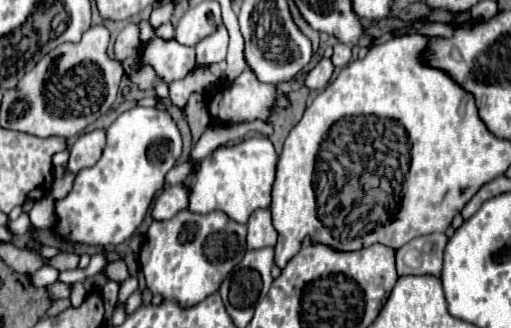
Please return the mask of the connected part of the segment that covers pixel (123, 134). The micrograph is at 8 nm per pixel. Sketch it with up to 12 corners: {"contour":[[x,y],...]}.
{"contour":[[133,107],[55,203],[67,241],[119,245],[181,157],[167,111]]}

